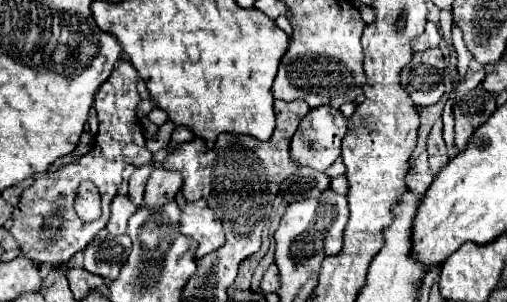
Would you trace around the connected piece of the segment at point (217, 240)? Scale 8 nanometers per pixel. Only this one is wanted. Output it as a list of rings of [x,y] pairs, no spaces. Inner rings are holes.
[[[204,198],[182,204],[180,230],[182,230],[182,234],[186,234],[198,242],[196,258],[218,250],[226,240],[222,222],[218,222],[218,216],[214,214],[214,210],[210,210],[206,206]]]

